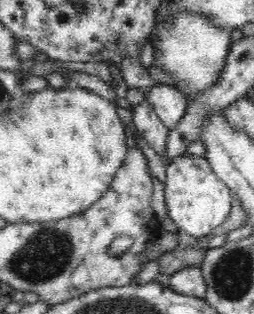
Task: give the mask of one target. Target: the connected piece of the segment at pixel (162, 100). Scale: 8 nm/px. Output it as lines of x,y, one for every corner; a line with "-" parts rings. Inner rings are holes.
155,83
149,92
145,92
144,99
151,103
159,120
170,130
175,129
182,121
189,107
187,97
183,96
183,92
165,83

